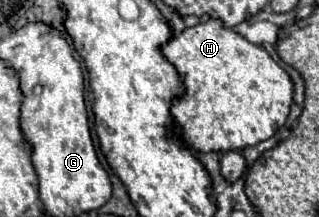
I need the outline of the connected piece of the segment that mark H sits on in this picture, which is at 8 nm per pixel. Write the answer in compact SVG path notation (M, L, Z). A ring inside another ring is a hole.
M209 19L207 23L183 29L181 35L167 41L163 55L175 65L179 77L187 85L187 93L173 101L171 115L175 117L181 137L189 147L203 153L239 151L273 137L273 133L287 121L289 107L293 103L293 81L289 73L277 61L273 61L261 45L249 43L237 31L225 27L221 19Z

